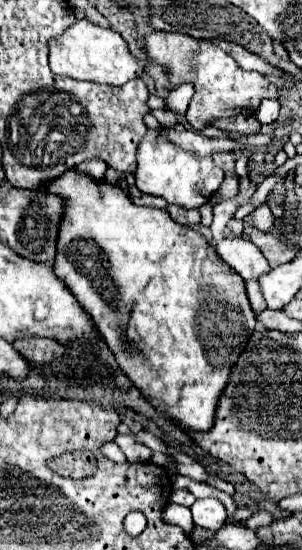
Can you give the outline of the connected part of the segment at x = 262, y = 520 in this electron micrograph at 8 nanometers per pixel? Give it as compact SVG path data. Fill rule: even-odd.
M265 510L258 511L257 514L253 514L251 518L247 518L245 520L245 526L249 526L249 528L259 528L259 526L267 526L267 524L271 524L273 522L273 516L269 514L269 512Z

